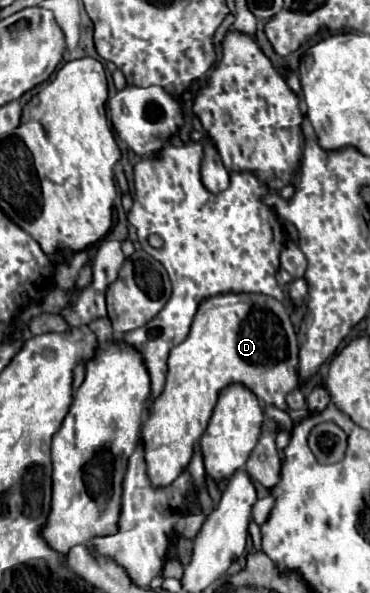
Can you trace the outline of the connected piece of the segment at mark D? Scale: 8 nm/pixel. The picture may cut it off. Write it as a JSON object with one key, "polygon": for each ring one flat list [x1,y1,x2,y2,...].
{"polygon":[[221,294,203,300,195,314,189,336,185,338,185,342,177,344,169,353,167,384,163,392,151,402,151,410,141,428,141,442,145,444,143,452,145,452,147,476,151,484,155,488,169,486,173,484,173,480,177,480,177,476,181,476,187,470,193,458,193,446,203,436,221,390,225,390,229,384,243,384,259,400,287,412,293,424,299,424,303,418,307,418,307,412,295,412,285,404,287,392,291,392,297,386,297,352,299,346,297,338,293,336,293,324,289,312,275,298,263,294]]}

